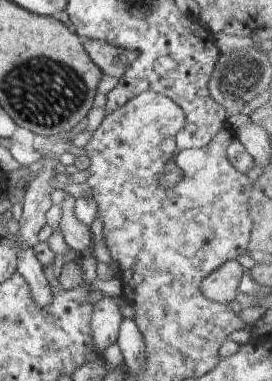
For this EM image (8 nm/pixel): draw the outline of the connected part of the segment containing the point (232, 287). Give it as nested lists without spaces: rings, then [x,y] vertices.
[[[237,260],[226,261],[221,267],[211,272],[200,285],[203,295],[210,300],[229,304],[239,293],[239,282],[243,277],[244,267]]]

